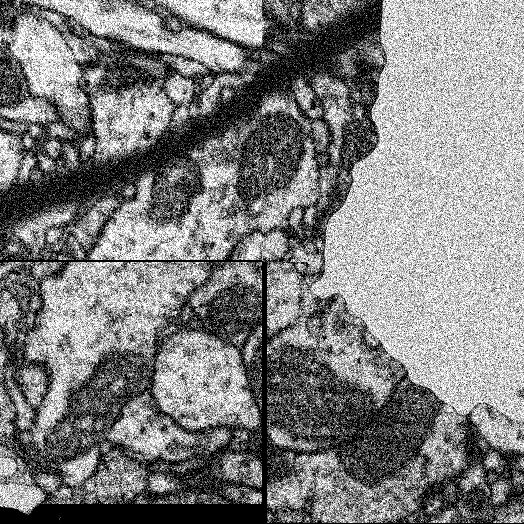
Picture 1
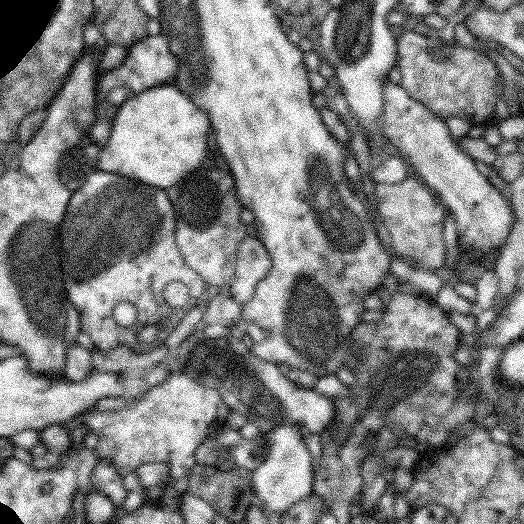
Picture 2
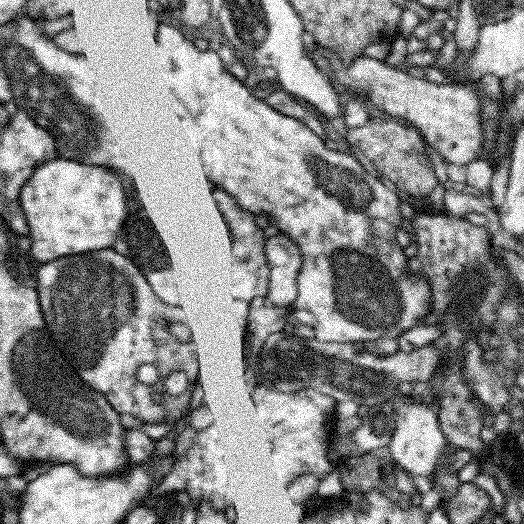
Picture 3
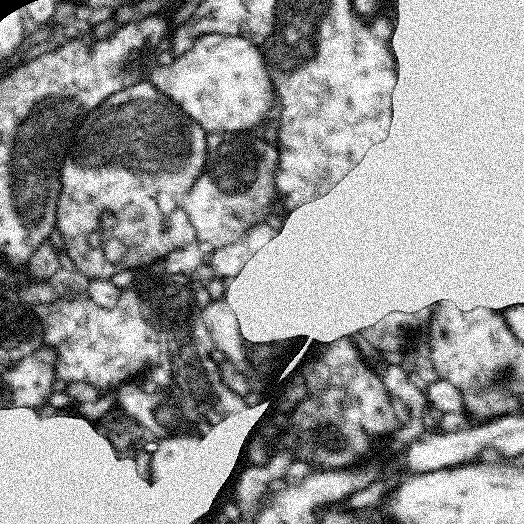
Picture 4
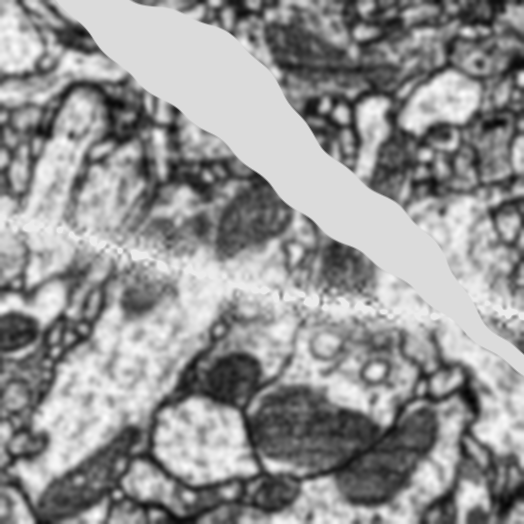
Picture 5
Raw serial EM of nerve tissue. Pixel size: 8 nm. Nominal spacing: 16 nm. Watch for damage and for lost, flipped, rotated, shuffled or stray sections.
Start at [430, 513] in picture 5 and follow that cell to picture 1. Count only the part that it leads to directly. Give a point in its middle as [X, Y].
[433, 504]

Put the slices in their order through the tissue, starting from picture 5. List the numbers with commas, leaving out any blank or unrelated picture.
5, 2, 3, 1, 4

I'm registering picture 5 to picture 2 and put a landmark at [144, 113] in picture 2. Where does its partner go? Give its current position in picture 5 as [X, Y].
[188, 465]

